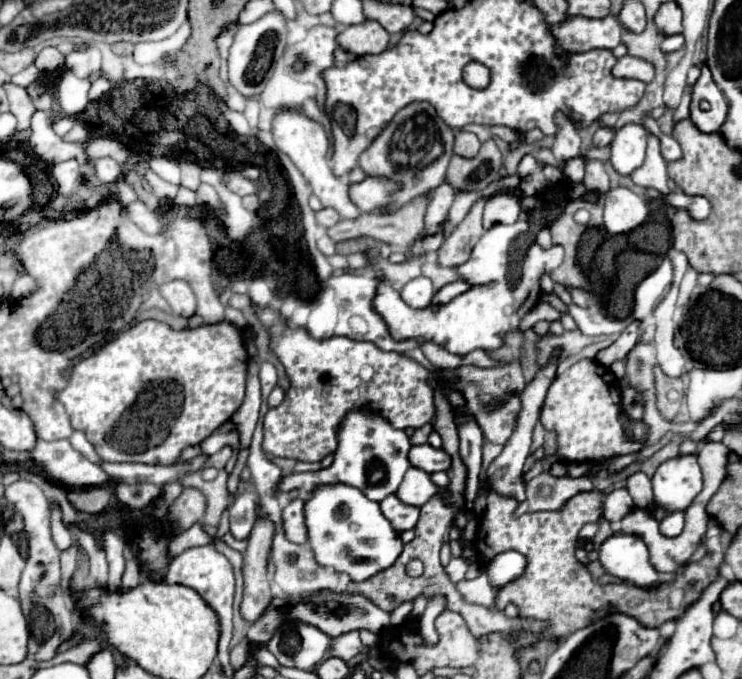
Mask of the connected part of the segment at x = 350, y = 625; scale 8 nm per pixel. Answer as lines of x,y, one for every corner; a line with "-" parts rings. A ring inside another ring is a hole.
323,591
323,593
315,593
315,595
309,595
309,597
287,597
287,599
273,599
271,605
267,607
267,611
261,615
259,621
255,621
251,627
249,627
249,633
247,633
247,641
249,643
255,643
255,645
265,645
275,629
289,621
289,619
299,619
303,623
309,623
309,625
315,625
319,627
323,633
327,633
329,637
337,637
337,635
343,635
347,631
353,631
353,629
369,629
373,633
381,633
383,629
389,627
389,613
381,611
379,607
375,607
367,597
355,593
355,595
349,595
349,593
331,593
331,591

